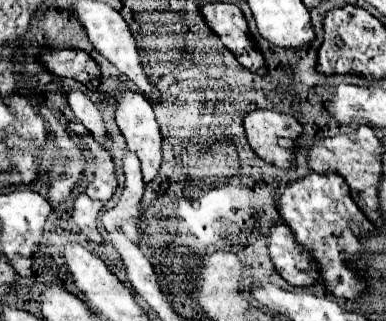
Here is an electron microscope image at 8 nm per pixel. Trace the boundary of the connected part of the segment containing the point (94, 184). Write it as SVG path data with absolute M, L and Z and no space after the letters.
M70 122L68 128L88 146L90 152L90 166L92 166L92 180L86 186L86 194L94 200L110 200L118 182L116 182L116 170L110 158L110 152L106 148L102 148L92 136L90 132L86 132L86 128L82 128L76 122Z

